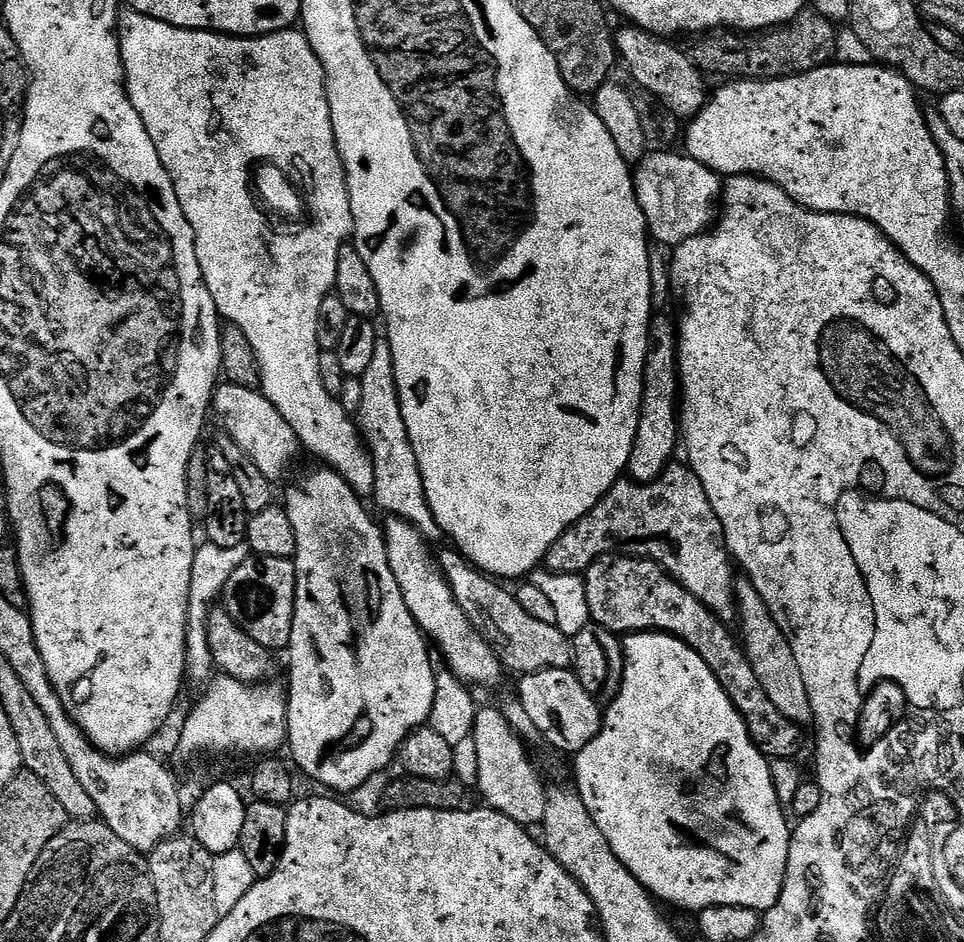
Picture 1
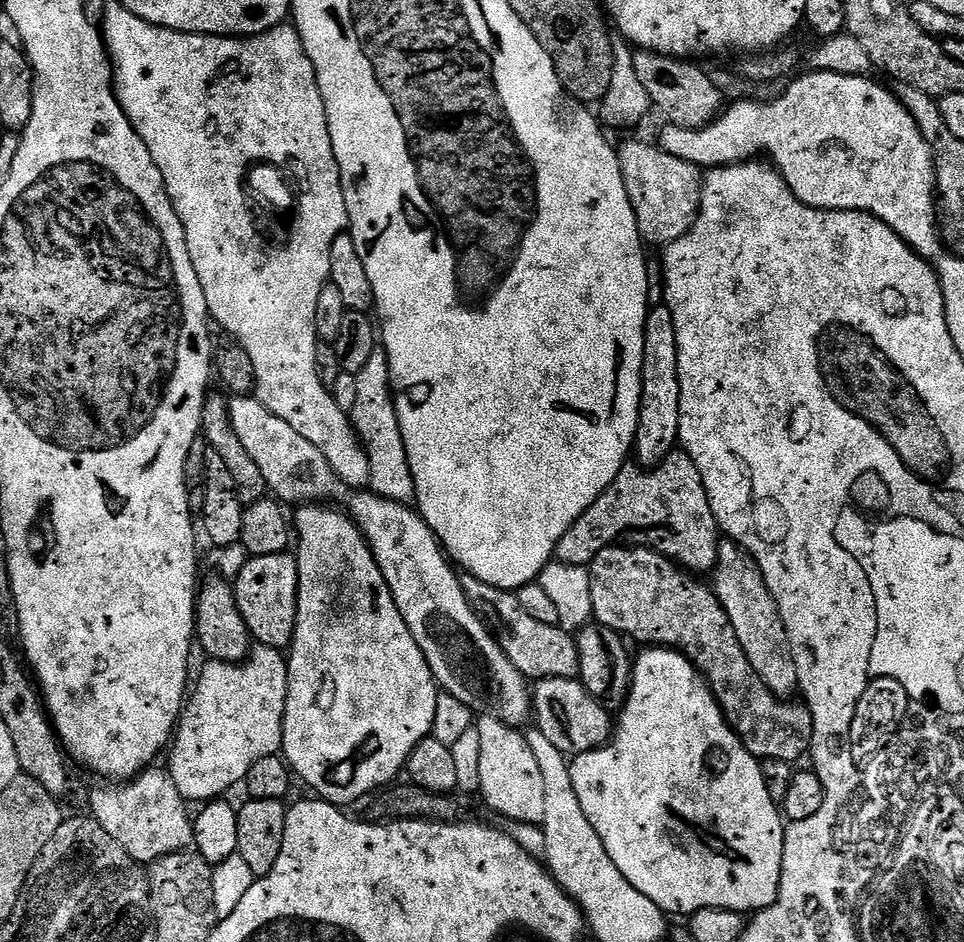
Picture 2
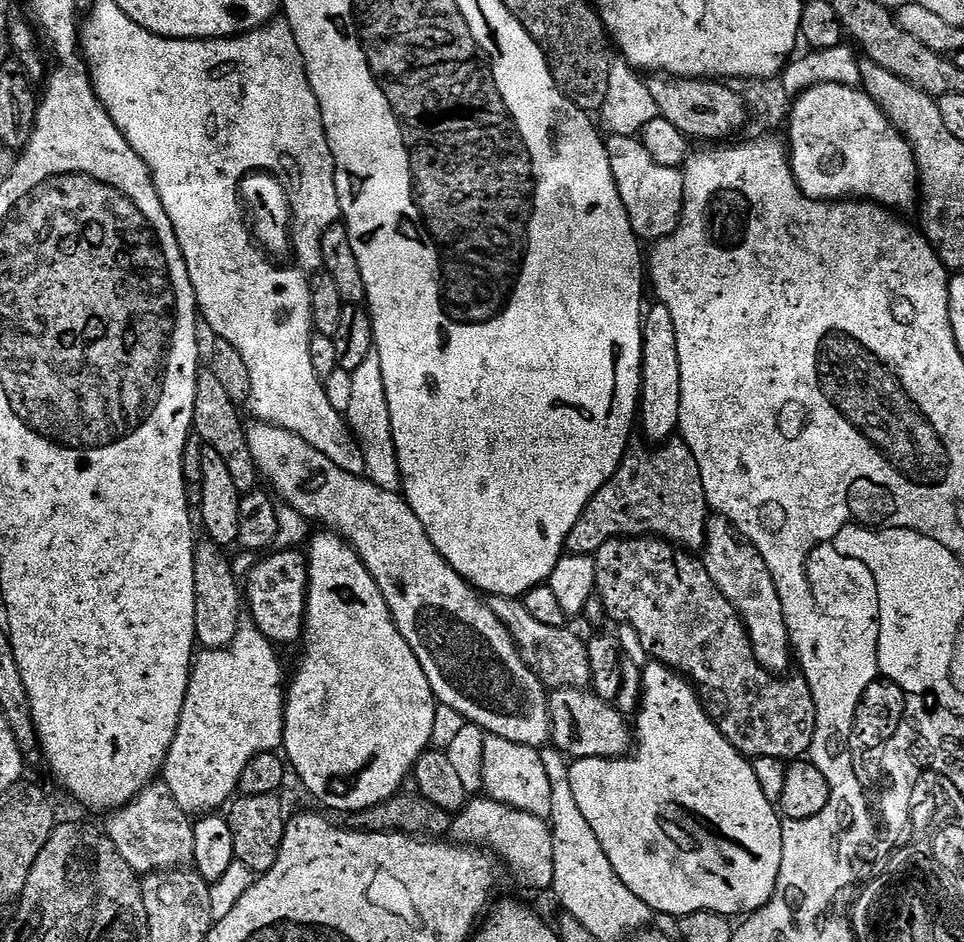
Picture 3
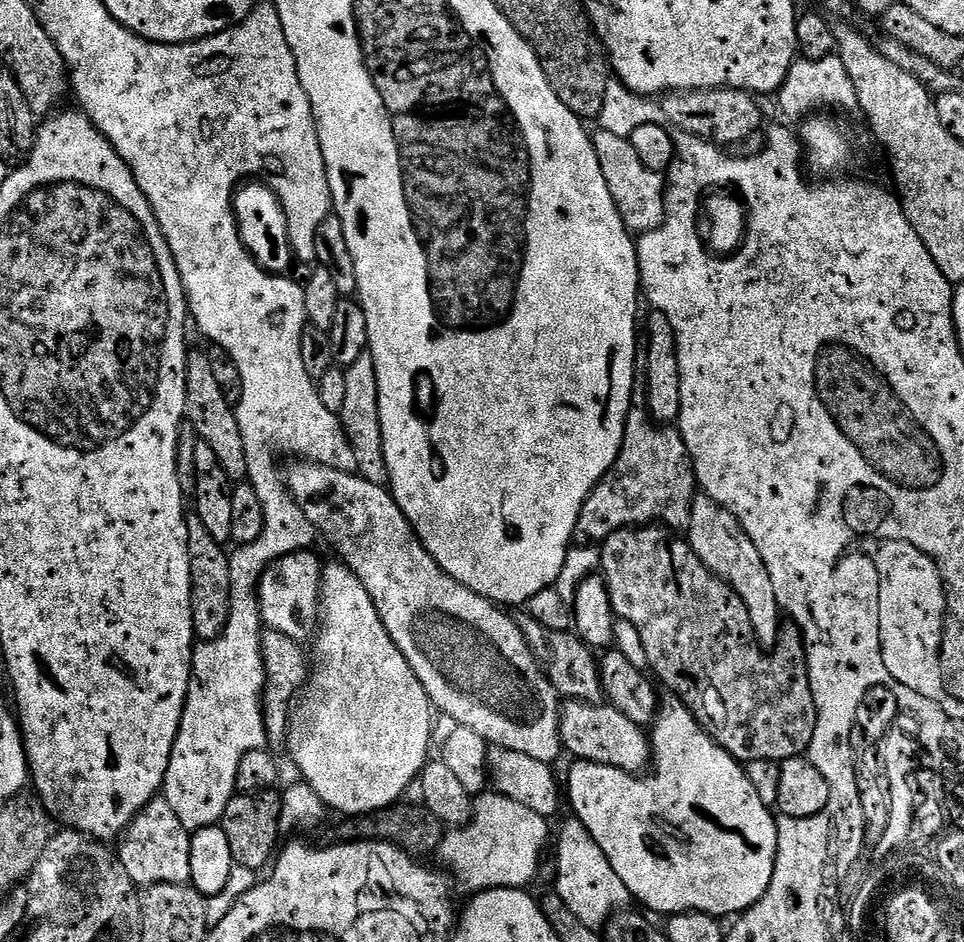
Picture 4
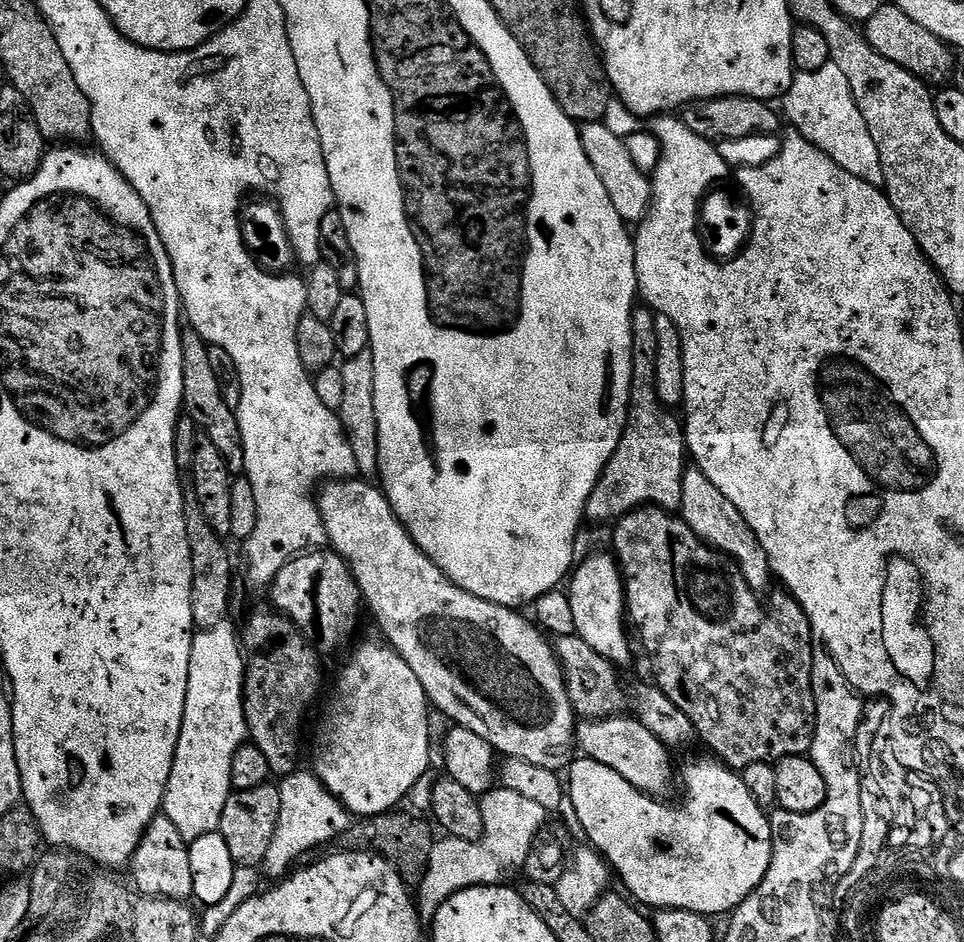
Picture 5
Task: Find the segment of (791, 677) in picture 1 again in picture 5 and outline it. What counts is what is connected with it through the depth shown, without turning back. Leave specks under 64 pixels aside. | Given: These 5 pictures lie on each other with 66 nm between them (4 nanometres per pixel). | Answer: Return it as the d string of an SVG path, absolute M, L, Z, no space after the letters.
M688 466L684 469L684 478L682 482L682 506L678 510L679 515L688 523L690 530L698 534L701 541L722 552L729 559L735 560L740 568L743 577L752 589L757 592L763 592L770 582L773 581L773 575L769 566L769 558L762 544L758 542L757 535L738 514L738 506L702 474L702 470L695 466Z

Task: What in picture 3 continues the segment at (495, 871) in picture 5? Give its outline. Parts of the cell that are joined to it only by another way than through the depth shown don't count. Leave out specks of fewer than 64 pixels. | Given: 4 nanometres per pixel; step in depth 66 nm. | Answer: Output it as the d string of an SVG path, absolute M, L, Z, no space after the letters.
M476 796L453 817L450 836L455 843L481 846L492 851L530 885L551 889L554 849L551 825L545 819L502 805L487 796Z

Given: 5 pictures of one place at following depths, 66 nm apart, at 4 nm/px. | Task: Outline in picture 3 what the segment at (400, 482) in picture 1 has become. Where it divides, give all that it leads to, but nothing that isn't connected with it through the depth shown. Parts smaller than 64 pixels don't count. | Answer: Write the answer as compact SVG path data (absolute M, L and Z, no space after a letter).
M375 350L352 373L354 383L350 386L350 410L346 414L346 424L355 436L358 451L364 459L364 476L374 486L387 492L400 492L400 471L398 454L392 441L390 430L390 406L386 406L386 386L382 382L382 362Z

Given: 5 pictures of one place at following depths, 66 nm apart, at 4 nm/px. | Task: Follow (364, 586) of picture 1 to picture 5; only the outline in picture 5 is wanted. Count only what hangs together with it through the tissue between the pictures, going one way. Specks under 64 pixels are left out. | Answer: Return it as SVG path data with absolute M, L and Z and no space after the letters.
M368 640L365 644L360 645L357 643L352 661L340 672L340 681L336 684L336 701L332 704L332 717L328 720L328 741L321 746L320 753L316 756L316 768L314 767L315 776L326 786L326 790L330 790L330 794L334 794L334 798L338 798L338 802L342 802L342 806L356 818L381 816L383 812L393 811L397 806L403 805L409 799L415 783L430 772L428 759L432 756L432 732L428 729L430 701L426 690L422 686L422 682L418 682L418 674L414 674L414 670L410 670L410 666L400 657L400 653L387 643L377 640Z

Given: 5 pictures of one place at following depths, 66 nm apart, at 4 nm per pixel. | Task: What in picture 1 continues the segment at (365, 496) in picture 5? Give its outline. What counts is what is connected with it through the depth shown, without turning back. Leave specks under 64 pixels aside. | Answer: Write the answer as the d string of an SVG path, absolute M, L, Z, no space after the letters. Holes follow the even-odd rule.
M221 383L212 394L211 411L220 419L224 427L221 429L234 442L238 442L238 446L242 446L250 462L254 462L254 466L258 466L258 470L262 470L268 480L279 481L279 476L295 462L296 455L302 452L300 439L294 434L290 422L286 422L286 418L282 418L276 407L257 389ZM392 518L387 522L389 524L385 523L382 531L386 542L386 550L388 551L390 570L394 570L394 578L402 590L402 598L406 602L414 622L434 645L435 651L437 653L440 651L444 655L444 660L448 663L445 664L447 671L455 675L461 683L471 686L473 689L496 687L496 689L499 689L501 687L500 679L506 676L505 669L502 667L499 658L496 657L496 652L492 649L491 644L484 639L484 635L472 625L470 618L466 618L466 614L462 614L462 608L458 606L452 591L444 581L443 572L434 563L434 556L428 553L429 541L415 526L407 524L404 520Z

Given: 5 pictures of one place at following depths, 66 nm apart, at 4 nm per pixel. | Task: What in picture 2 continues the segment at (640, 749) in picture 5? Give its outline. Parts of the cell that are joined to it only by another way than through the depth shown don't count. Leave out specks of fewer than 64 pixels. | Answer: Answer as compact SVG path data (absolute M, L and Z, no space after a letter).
M546 678L535 681L532 688L535 727L546 734L551 745L569 757L580 756L608 743L614 727L609 709L588 693L579 679Z

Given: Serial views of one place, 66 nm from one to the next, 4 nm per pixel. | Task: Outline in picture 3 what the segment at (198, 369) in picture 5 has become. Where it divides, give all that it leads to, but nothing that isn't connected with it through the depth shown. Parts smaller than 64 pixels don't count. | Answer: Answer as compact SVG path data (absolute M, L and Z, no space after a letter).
M201 370L194 394L194 434L205 448L214 450L222 457L222 463L227 466L234 486L238 486L243 494L257 491L259 484L256 483L261 483L262 477L254 462L254 454L250 454L246 424L245 421L240 421L240 412L241 409L226 395L226 389L218 383L218 378L214 378L211 370Z

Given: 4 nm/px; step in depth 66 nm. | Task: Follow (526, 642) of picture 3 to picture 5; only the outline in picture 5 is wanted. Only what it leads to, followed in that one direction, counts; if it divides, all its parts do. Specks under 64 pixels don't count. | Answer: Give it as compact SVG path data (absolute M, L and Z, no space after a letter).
M578 635L555 637L554 651L560 659L560 669L564 671L566 694L570 694L572 708L580 720L606 720L625 711L626 688L620 685L617 665L586 646L584 639Z

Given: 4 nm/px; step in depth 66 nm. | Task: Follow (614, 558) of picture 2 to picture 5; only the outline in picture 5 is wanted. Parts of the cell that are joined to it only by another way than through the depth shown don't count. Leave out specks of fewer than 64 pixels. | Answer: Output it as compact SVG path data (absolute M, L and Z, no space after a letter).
M645 506L635 508L630 514L626 514L621 520L615 521L611 551L614 553L616 563L620 565L620 572L624 575L624 602L626 616L631 627L640 635L644 643L644 652L652 663L654 682L694 722L699 743L709 748L711 755L721 764L727 764L733 770L742 770L746 766L754 766L754 762L766 762L776 764L780 759L791 756L807 757L812 750L814 742L814 730L816 729L816 699L814 698L814 686L812 685L812 627L798 601L787 594L776 596L772 605L764 609L760 605L761 598L758 592L751 588L740 572L735 560L729 559L722 552L716 551L710 545L700 540L694 530L679 515L665 512L663 508Z

